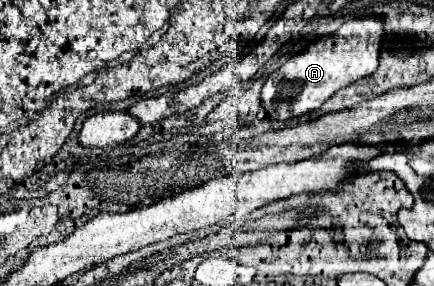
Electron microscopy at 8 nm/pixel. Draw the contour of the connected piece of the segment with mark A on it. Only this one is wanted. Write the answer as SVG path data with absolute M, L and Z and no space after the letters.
M380 16L362 18L362 36L346 36L338 46L316 40L302 52L286 60L264 84L260 100L266 110L266 116L274 122L288 122L300 118L302 114L318 110L336 90L350 86L352 82L366 78L376 72L378 56L382 52L382 28L384 22Z

